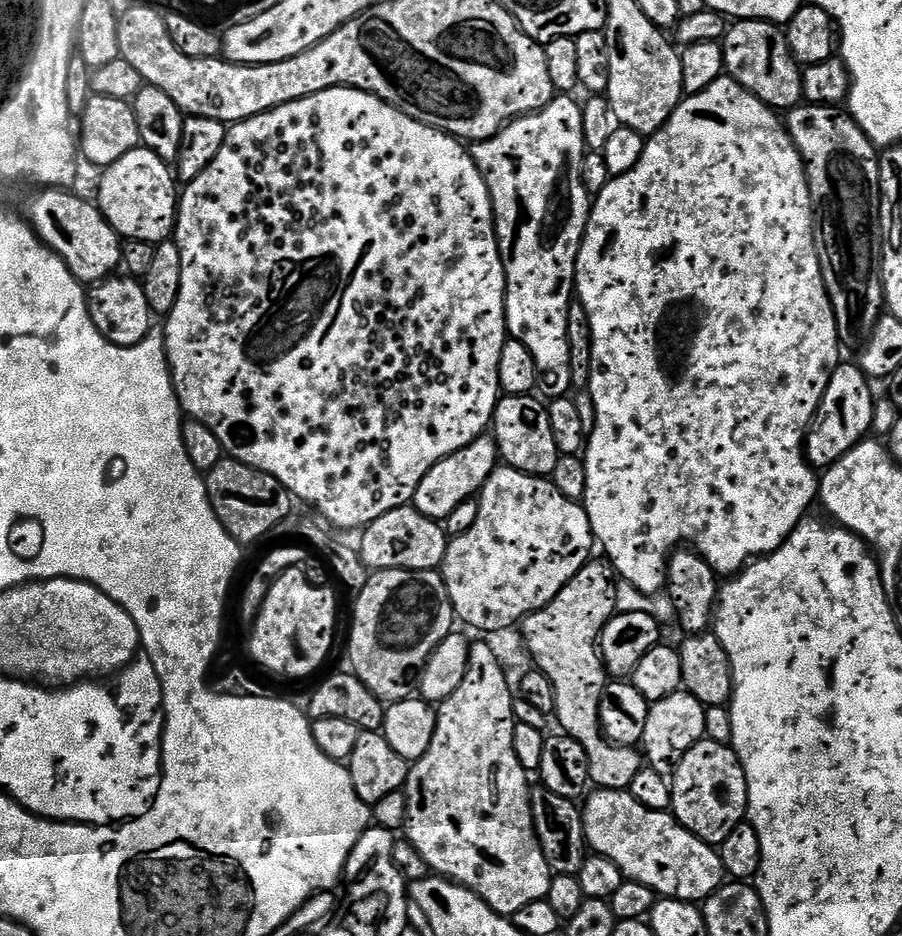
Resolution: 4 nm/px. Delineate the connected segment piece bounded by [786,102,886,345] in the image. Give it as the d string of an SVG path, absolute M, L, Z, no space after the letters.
M801 103L786 116L786 127L796 149L804 159L808 172L808 188L812 191L814 224L822 237L822 267L824 284L832 300L834 314L842 320L842 340L845 345L859 345L880 321L885 311L884 278L882 275L882 233L880 231L880 162L878 149L870 137L857 126L847 111L827 104Z

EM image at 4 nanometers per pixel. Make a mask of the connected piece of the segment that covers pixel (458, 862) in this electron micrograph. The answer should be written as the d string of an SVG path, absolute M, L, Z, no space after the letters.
M473 643L470 654L470 666L466 666L466 678L462 678L462 686L450 694L438 705L436 713L436 729L434 730L434 742L426 754L422 754L420 760L415 761L408 770L408 783L406 785L406 795L408 798L408 823L406 825L406 839L426 858L429 869L435 875L445 879L453 880L463 888L469 888L490 910L494 910L500 916L511 917L522 910L522 906L530 906L530 902L538 902L548 898L550 882L553 878L552 867L546 862L542 854L542 846L536 837L536 827L532 817L532 793L530 791L529 773L525 772L522 762L518 762L518 754L514 754L514 730L517 726L516 706L514 703L514 688L508 685L508 676L504 673L504 664L500 661L500 656L488 644Z

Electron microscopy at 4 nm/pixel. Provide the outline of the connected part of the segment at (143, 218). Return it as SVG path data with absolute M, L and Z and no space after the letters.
M139 146L123 154L122 158L99 174L100 189L94 195L95 203L106 222L110 222L121 238L158 245L173 235L178 207L178 180L169 161Z

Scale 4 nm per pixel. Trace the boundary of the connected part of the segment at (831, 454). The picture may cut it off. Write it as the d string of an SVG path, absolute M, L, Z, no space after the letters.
M841 362L836 367L826 386L826 394L822 394L822 402L812 420L812 426L808 429L808 438L804 441L804 451L813 468L827 470L871 433L868 431L871 430L872 419L876 416L871 386L873 387L869 377L864 375L859 363Z

